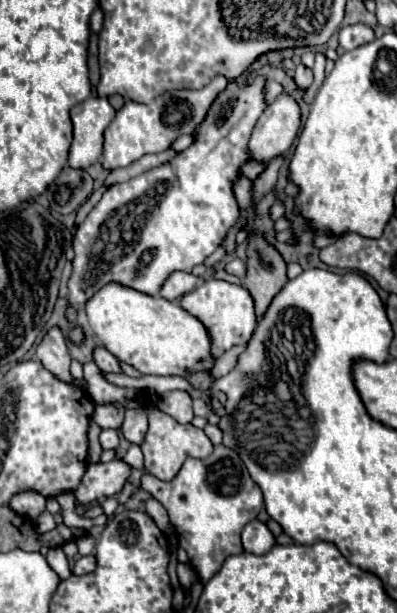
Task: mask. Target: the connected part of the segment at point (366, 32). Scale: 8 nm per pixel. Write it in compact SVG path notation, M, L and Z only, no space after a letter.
M354 24L354 26L344 26L340 30L340 46L344 50L354 50L366 42L374 40L374 30L368 28L366 24Z

